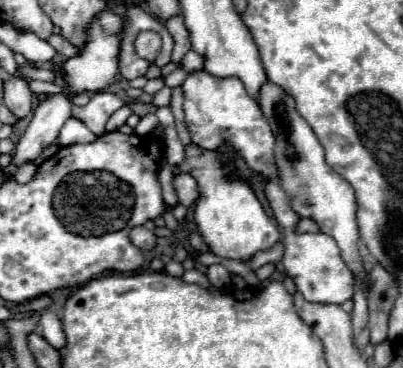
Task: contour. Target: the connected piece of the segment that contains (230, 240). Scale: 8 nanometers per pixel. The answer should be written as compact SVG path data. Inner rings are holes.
M189 146L185 150L183 170L193 174L199 184L199 198L195 206L195 222L203 242L209 250L221 258L247 262L259 250L269 250L279 242L277 224L265 214L257 196L249 188L249 184L241 180L229 178L229 172L223 170L221 158L217 152L199 150L197 146Z

